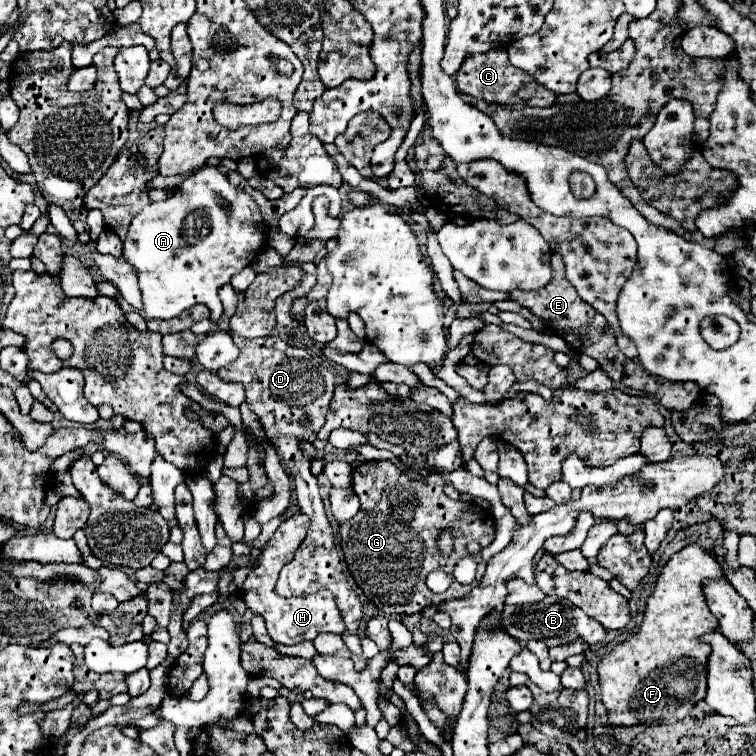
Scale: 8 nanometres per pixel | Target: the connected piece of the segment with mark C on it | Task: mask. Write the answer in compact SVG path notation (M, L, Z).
M499 47L483 52L483 54L471 54L463 62L463 66L455 74L457 90L467 96L481 98L485 102L495 104L527 104L527 106L551 106L555 102L555 94L547 88L543 88L531 74L523 72L521 68L515 68L509 64L509 58L505 48Z

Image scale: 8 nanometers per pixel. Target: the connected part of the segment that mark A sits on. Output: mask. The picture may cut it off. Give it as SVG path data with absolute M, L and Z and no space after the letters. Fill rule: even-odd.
M203 166L195 174L183 180L183 190L175 190L173 196L169 196L165 202L151 202L145 206L131 222L127 238L123 242L123 258L135 268L139 276L139 286L143 294L143 316L145 318L173 318L181 310L191 308L193 304L205 304L211 310L211 330L207 332L207 338L197 348L197 360L203 368L217 372L219 368L231 364L239 356L239 348L231 340L228 333L219 328L219 318L224 308L217 296L217 290L227 284L232 276L241 272L245 266L249 266L255 256L265 248L267 238L267 224L261 216L261 210L253 196L243 192L241 188L235 188L223 172L219 172L215 166ZM219 198L229 206L229 210L223 208Z

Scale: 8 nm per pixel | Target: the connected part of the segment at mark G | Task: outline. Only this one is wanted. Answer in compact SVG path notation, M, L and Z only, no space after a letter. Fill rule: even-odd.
M363 462L353 468L351 488L357 494L361 508L353 518L339 524L341 548L357 586L381 612L389 616L409 616L427 606L439 606L451 598L465 596L465 592L471 592L471 588L483 578L485 564L475 554L479 568L473 584L465 586L453 580L449 590L443 594L433 594L425 586L425 576L437 568L453 574L455 562L463 556L471 556L467 550L469 542L477 542L485 548L495 540L493 514L483 510L479 504L451 500L443 492L443 486L445 484L439 478L429 478L425 484L415 482L391 462ZM445 530L455 532L457 538L453 538L453 552L443 558L439 556L437 538Z

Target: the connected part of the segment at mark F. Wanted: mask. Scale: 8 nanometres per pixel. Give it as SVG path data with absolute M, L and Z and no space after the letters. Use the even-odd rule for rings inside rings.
M697 544L673 554L663 566L647 600L641 628L609 650L597 666L601 702L609 714L609 726L673 724L683 720L703 700L709 648L701 642L701 636L717 628L717 620L703 596L703 578L721 576L723 568L717 558Z

